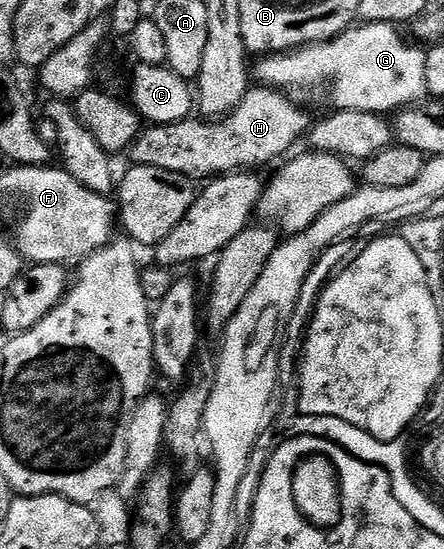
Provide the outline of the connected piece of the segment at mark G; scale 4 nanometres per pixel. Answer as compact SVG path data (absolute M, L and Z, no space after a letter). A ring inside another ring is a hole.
M392 22L355 24L328 42L314 42L285 54L267 54L257 59L253 77L271 90L280 90L295 100L330 90L334 110L372 112L383 116L418 103L427 97L424 84L426 50L413 41L405 42Z

